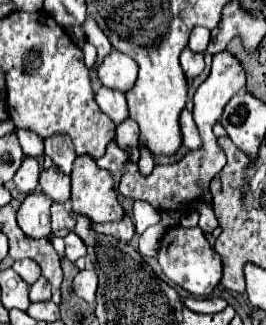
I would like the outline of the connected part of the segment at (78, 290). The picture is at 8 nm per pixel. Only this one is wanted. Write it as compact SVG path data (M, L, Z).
M84 268L76 274L74 282L72 282L72 290L76 296L80 296L82 300L86 300L88 304L94 302L94 294L96 294L96 286L98 286L98 278L94 268Z

